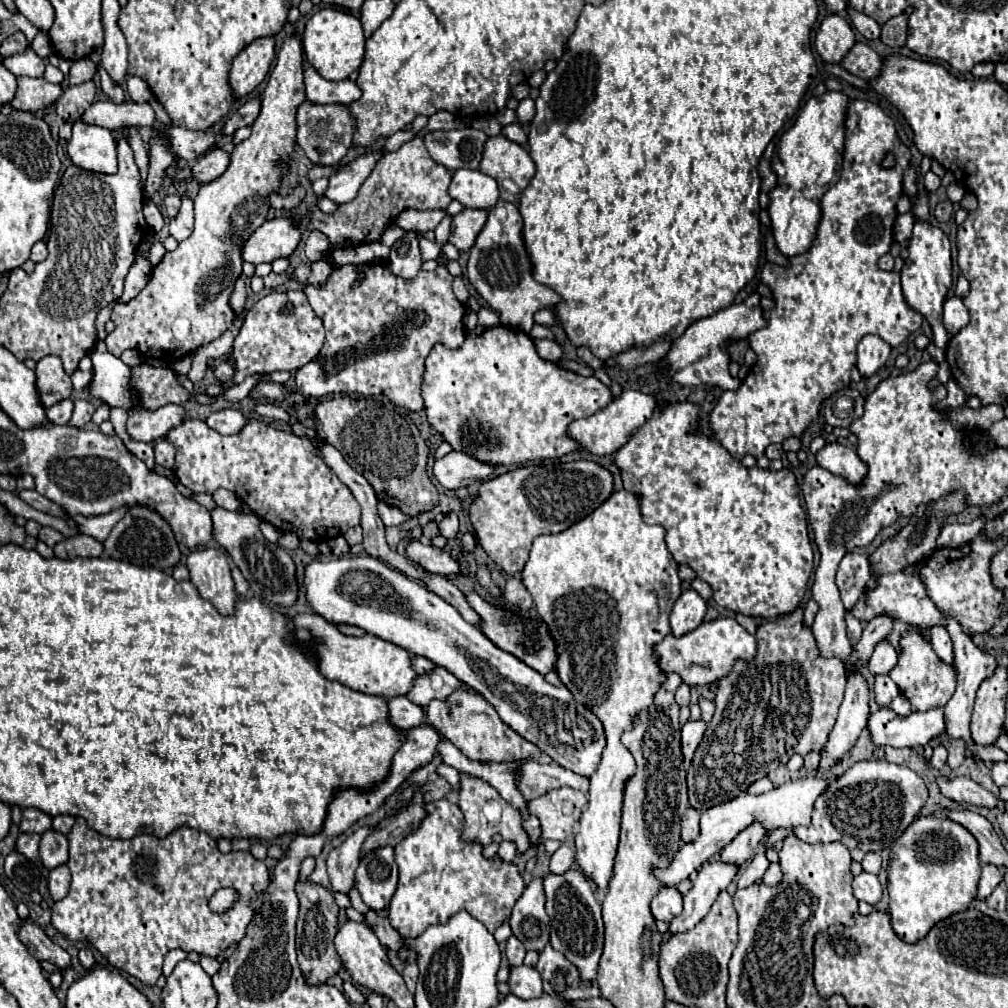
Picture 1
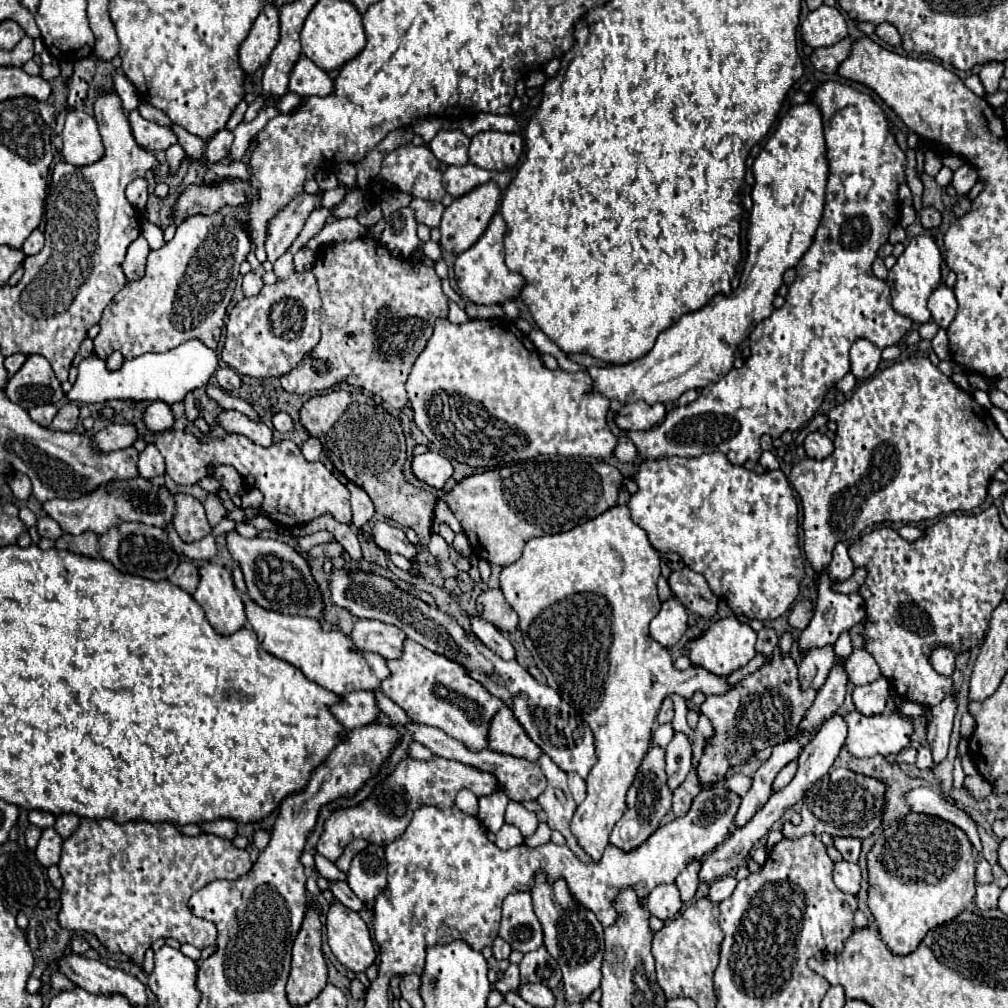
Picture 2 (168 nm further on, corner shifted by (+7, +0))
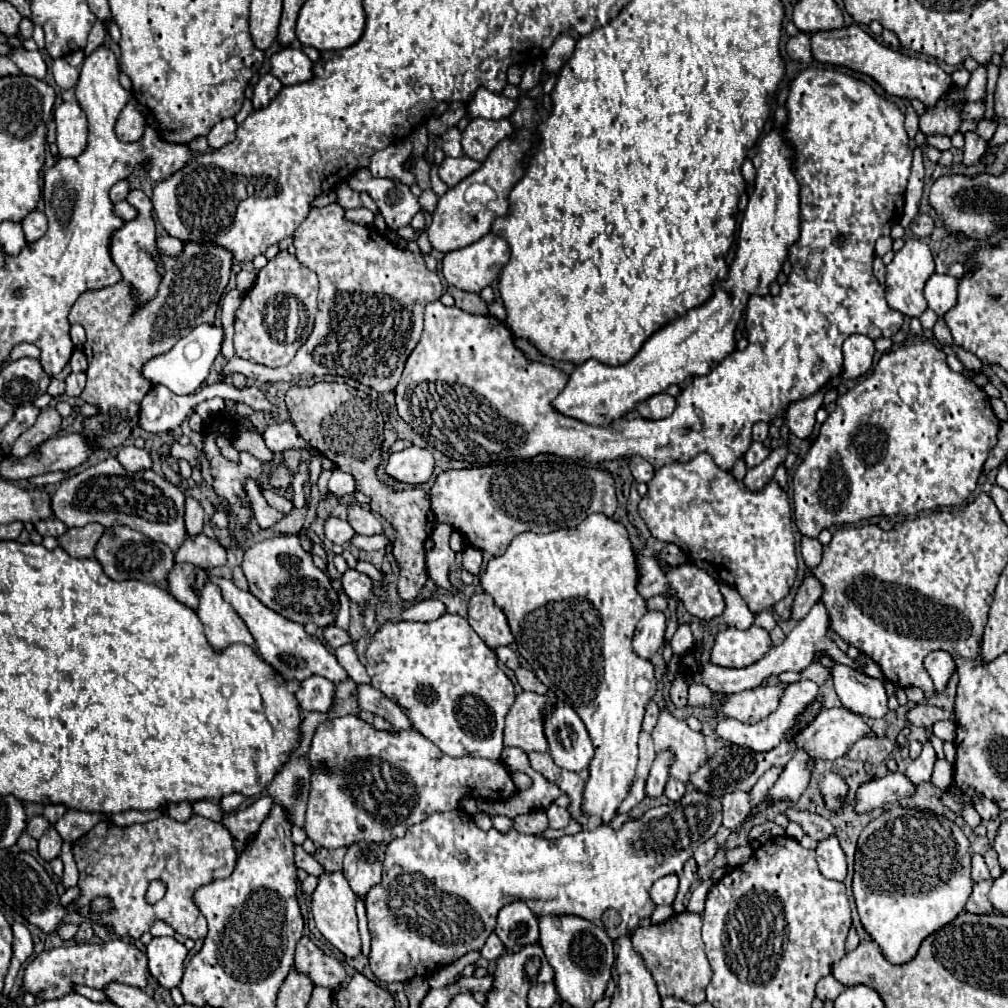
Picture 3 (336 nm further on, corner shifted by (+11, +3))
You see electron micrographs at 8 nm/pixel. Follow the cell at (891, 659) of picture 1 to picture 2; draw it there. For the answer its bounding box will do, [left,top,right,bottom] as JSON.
[843,649,883,685]

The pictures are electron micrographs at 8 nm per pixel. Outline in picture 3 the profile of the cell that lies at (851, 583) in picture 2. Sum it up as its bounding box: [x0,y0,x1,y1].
[791,574,823,622]

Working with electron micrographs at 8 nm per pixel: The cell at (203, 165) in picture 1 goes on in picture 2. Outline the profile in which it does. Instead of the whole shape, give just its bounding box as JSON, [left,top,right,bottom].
[205,129,233,163]

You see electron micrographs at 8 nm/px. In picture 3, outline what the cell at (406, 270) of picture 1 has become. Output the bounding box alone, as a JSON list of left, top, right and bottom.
[349,168,421,232]

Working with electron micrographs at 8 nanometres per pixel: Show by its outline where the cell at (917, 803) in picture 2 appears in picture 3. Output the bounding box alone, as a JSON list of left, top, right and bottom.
[857,772,917,812]

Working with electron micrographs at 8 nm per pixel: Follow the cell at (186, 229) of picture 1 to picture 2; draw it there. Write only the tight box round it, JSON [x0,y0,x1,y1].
[165,145,185,173]

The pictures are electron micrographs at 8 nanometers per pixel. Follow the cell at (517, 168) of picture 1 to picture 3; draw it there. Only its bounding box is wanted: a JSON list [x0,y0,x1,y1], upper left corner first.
[463,118,515,162]

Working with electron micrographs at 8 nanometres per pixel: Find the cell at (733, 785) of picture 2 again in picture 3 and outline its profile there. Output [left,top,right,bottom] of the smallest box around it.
[721,790,751,830]

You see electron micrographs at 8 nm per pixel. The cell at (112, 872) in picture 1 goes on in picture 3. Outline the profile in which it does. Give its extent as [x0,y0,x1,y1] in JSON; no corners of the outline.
[71,816,237,942]

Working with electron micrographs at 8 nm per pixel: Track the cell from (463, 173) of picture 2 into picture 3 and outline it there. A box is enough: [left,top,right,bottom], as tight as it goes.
[439,156,481,188]

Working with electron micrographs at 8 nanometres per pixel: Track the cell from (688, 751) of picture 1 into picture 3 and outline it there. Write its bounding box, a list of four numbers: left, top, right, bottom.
[645,750,675,798]

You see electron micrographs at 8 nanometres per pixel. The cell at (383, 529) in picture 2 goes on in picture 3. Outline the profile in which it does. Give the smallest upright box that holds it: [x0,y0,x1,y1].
[349,506,383,534]

